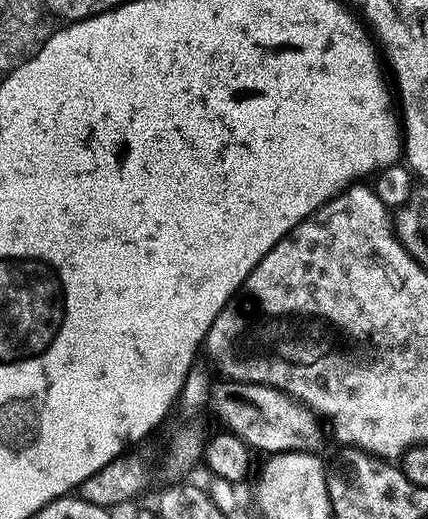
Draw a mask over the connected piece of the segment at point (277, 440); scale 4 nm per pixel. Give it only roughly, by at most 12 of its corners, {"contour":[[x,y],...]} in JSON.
{"contour":[[267,384],[212,390],[225,427],[272,455],[319,451],[323,423]]}

